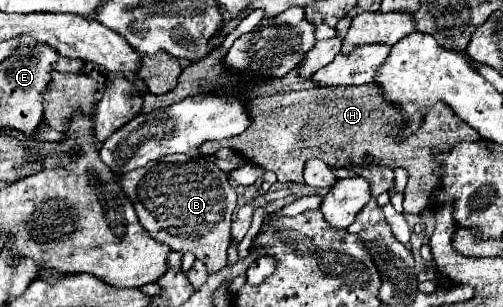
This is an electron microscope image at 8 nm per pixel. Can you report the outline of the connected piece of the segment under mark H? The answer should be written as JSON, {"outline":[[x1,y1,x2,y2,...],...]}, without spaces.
{"outline":[[218,44,200,62,188,64,172,92,162,96,152,92,142,94,142,112,166,108,170,102,180,102,186,96,232,92,246,98,246,112,252,126,248,126,236,138,232,136,220,142,204,142,200,146,204,154,216,154,224,146,232,148,242,158,248,158,248,162,272,170,278,182,304,182,302,170,308,158,318,158,330,166,342,168,350,162,358,164,358,158,374,156,374,162,378,164,386,164,390,168,404,166,410,170,404,196,404,212,408,214,422,214,422,210,432,206,436,184,440,184,442,178,436,156,450,152,452,146,462,140,480,140,480,134,462,122,462,118,456,118,450,106,436,102,434,106,426,108,420,128,402,142,398,138,402,136,402,128,406,128,406,114,400,110,400,106,384,98,380,86,320,86,314,82,314,78,304,78,300,74,300,64,282,78,264,78,258,82,244,80,240,74,232,74,232,70,224,66,222,44]]}

